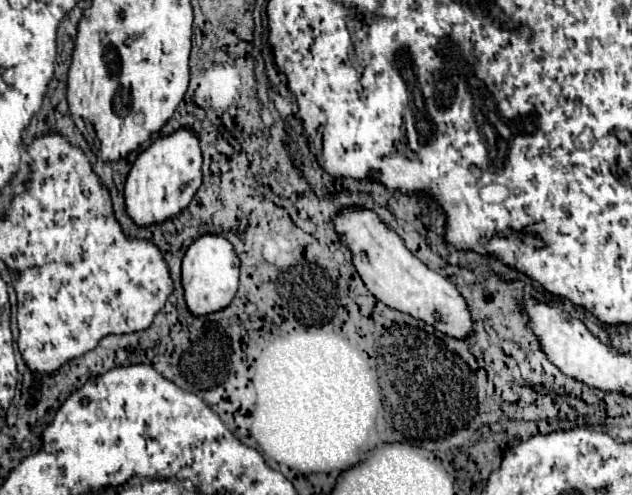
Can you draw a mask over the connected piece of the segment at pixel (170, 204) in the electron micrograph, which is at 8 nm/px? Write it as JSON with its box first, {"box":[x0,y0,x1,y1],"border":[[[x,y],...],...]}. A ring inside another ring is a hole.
{"box":[124,129,202,227],"border":[[[180,129],[170,137],[156,139],[134,161],[124,185],[126,213],[140,227],[170,221],[182,209],[188,207],[200,185],[202,185],[202,151],[198,145],[198,137],[188,129]]]}

